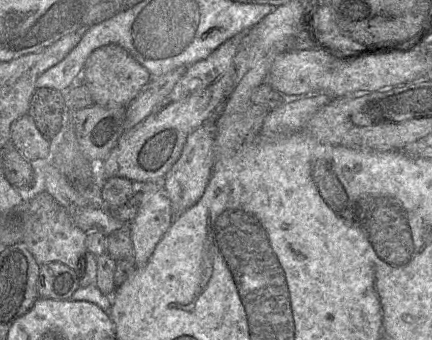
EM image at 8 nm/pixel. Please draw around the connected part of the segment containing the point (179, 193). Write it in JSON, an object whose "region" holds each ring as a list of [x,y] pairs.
{"region":[[[200,126],[191,132],[186,140],[179,159],[162,180],[174,215],[181,214],[195,205],[206,189],[214,163],[214,139],[207,126]]]}

